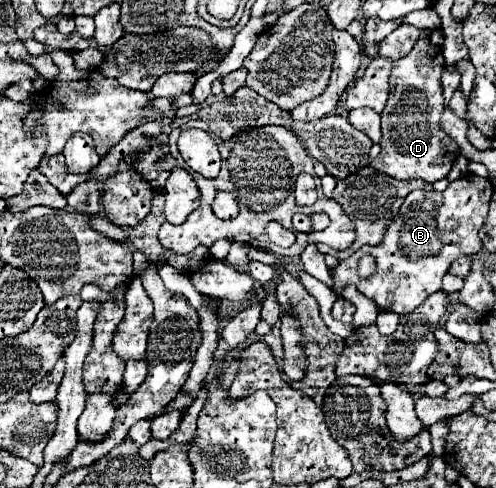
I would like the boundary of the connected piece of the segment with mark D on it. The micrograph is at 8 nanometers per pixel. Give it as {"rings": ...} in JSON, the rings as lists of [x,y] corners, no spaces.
{"rings":[[[428,32],[418,38],[416,48],[408,56],[392,64],[390,96],[382,112],[382,152],[370,160],[374,170],[398,180],[420,178],[430,184],[448,176],[454,160],[460,156],[460,148],[440,128],[442,112],[446,108],[440,80],[444,66],[442,48],[430,42]]]}

